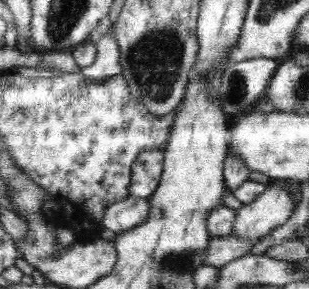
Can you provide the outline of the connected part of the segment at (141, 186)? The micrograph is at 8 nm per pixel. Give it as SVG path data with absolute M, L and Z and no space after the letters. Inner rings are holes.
M145 149L131 165L129 193L131 196L149 198L155 193L164 169L164 152Z

